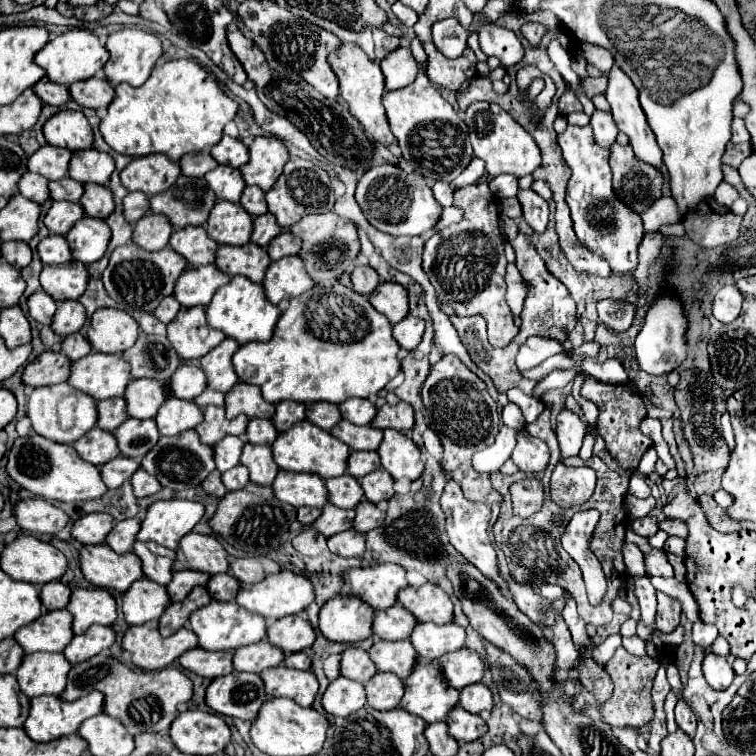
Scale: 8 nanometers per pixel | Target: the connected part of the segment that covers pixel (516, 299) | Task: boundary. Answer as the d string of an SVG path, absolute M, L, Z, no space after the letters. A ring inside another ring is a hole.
M509 263L507 265L507 275L505 275L505 281L507 281L507 303L511 307L512 315L519 316L521 309L523 309L523 299L525 299L525 287L521 283L521 273L519 269L515 267L515 263Z

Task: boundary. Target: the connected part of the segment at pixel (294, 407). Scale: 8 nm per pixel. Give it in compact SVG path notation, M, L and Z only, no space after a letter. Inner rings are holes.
M281 401L277 405L277 413L271 419L273 425L281 431L287 431L291 425L295 425L297 421L305 419L305 405L297 403L297 401Z

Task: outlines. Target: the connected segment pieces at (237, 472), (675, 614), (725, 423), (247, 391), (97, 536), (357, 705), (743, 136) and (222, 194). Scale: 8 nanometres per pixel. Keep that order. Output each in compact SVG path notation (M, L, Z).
M237 465L237 467L233 467L231 471L225 471L225 473L221 475L221 481L223 481L223 485L225 485L229 491L243 489L243 487L249 483L249 471L247 471L243 465Z
M659 593L659 609L657 609L657 617L655 617L655 629L661 633L671 633L675 631L675 627L679 625L679 615L681 615L681 605L677 599Z
M725 412L721 417L721 433L729 447L729 450L733 451L733 449L735 448L735 439L730 421L730 415L727 412Z
M237 383L227 395L225 395L225 411L227 417L233 419L241 413L245 413L249 419L261 417L261 419L271 419L275 413L275 405L267 403L261 397L261 389L255 385L247 383Z
M89 513L89 515L79 517L73 523L71 535L73 535L73 539L77 539L83 545L97 545L97 543L105 541L111 527L113 527L111 515L107 515L107 513Z
M337 677L323 693L323 709L333 717L349 717L365 705L363 683Z
M733 119L733 143L745 143L749 141L749 131L745 129L743 119Z
M219 165L213 171L209 171L205 179L207 179L207 185L215 191L217 199L239 203L239 197L245 189L245 181L241 179L239 169L233 169L229 165Z

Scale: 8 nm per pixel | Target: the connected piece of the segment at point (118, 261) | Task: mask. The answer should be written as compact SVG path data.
M127 243L117 247L111 253L109 265L103 271L103 285L107 295L117 301L117 305L125 311L145 311L145 313L153 313L153 309L157 309L157 305L161 303L163 297L173 293L175 281L179 279L179 275L185 271L187 263L183 261L183 257L179 253L173 253L173 249L165 247L161 251L149 253L141 247L137 247L135 243Z

